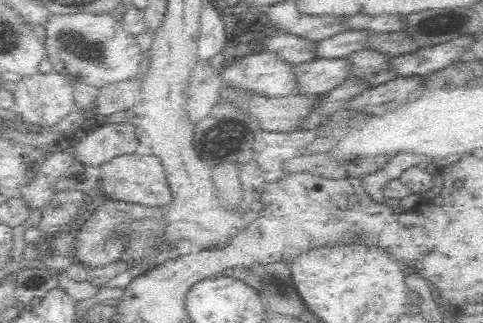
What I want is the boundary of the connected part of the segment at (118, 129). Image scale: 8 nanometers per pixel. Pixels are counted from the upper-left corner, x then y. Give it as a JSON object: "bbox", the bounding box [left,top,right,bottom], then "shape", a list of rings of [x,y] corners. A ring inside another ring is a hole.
{"bbox":[55,118,138,169],"shape":[[[116,118],[104,121],[89,121],[77,133],[70,130],[65,134],[61,134],[56,141],[55,149],[60,151],[65,149],[67,155],[72,157],[73,163],[100,169],[104,164],[112,162],[118,156],[136,152],[136,142],[138,142],[137,129]]]}

